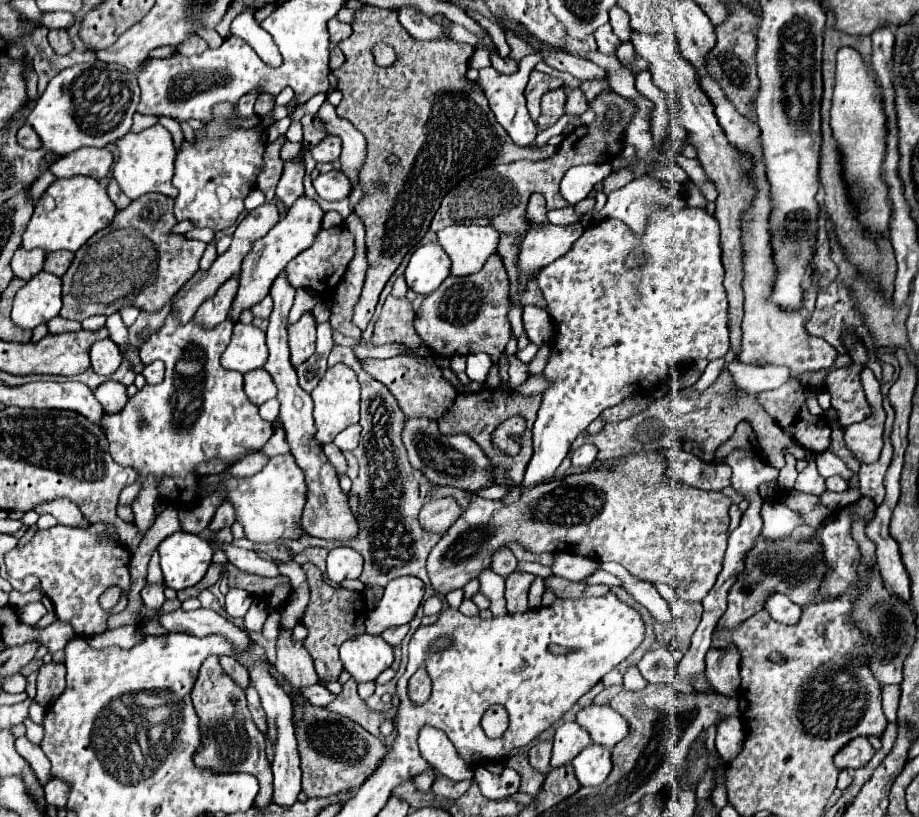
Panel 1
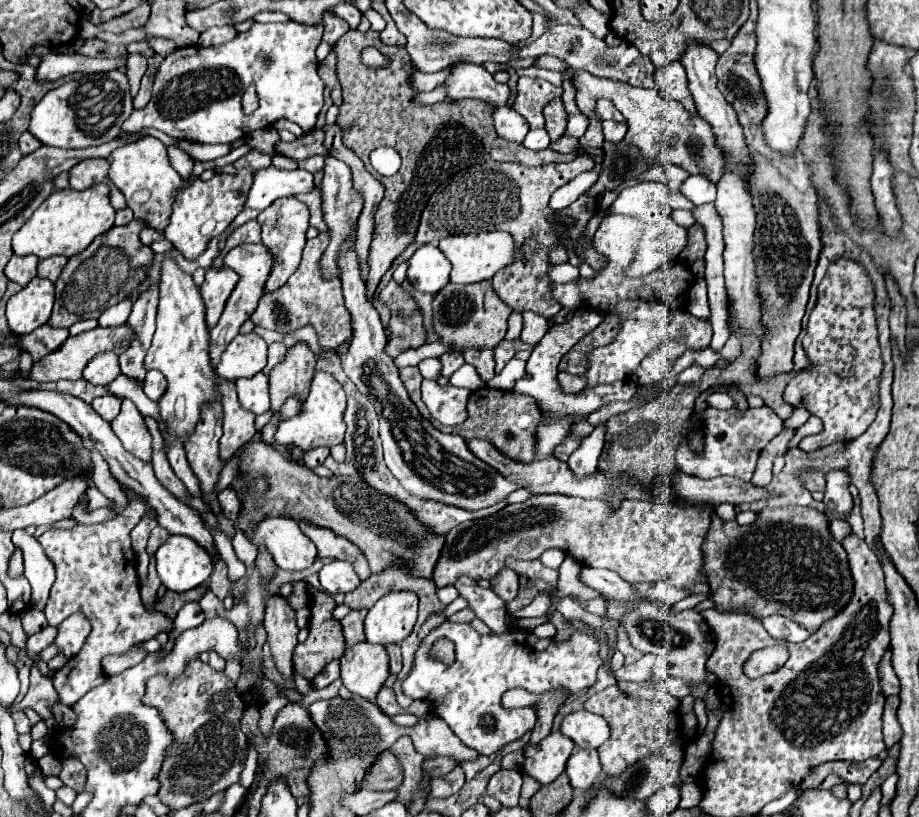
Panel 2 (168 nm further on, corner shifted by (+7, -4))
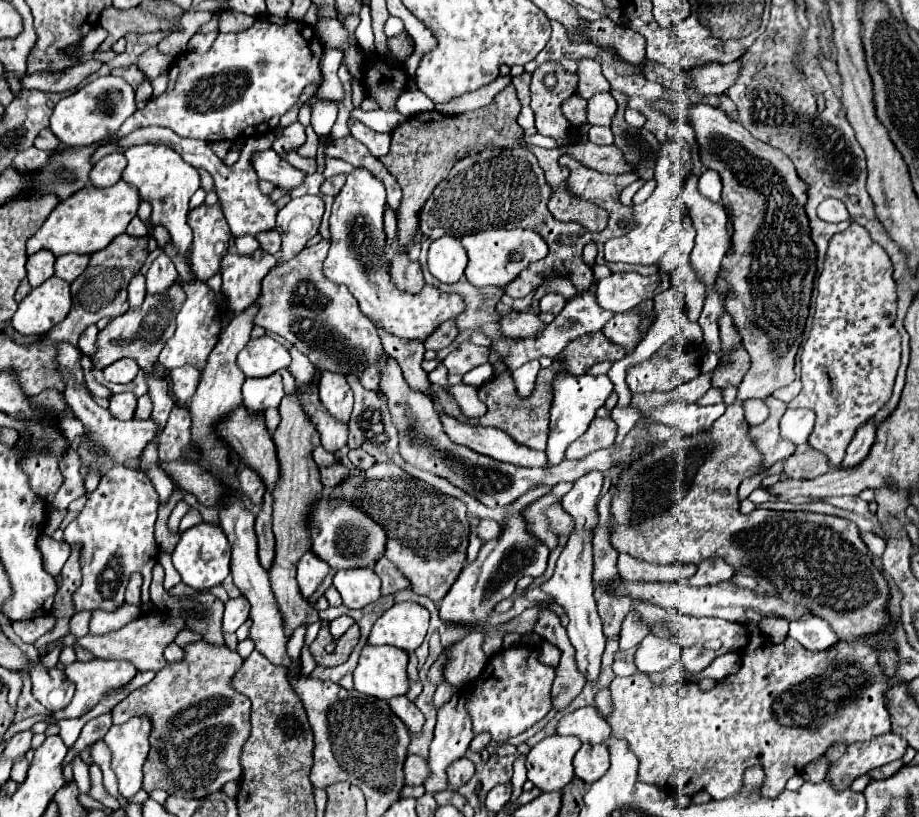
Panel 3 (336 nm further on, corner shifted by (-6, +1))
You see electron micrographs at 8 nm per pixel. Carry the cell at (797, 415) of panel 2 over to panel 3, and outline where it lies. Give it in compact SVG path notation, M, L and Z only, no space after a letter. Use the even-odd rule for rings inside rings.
M797 408L797 410L787 410L785 416L781 418L781 436L791 440L793 444L805 444L811 430L813 430L815 414L807 408Z

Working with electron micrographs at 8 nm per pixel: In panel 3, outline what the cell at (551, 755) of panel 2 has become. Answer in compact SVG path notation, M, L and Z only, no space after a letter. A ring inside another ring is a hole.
M547 736L535 744L525 760L527 780L543 792L563 790L573 780L573 756L581 742L575 736Z

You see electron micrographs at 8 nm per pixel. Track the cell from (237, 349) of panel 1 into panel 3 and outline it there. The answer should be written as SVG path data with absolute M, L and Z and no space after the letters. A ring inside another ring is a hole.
M261 336L257 340L249 340L249 344L237 356L239 368L247 378L263 378L283 370L289 364L291 356L285 346L281 346L271 336Z

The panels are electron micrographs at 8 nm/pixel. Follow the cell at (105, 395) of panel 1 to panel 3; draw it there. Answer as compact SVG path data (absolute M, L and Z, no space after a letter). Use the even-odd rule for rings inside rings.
M123 392L123 394L115 394L109 398L109 410L115 418L119 420L131 420L135 414L135 406L137 406L137 396L133 392Z

